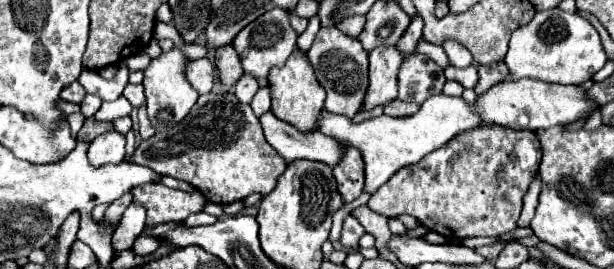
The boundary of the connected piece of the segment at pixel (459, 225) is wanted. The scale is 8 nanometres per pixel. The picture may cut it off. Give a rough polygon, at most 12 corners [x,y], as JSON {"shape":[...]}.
{"shape":[[480,125],[368,201],[446,239],[518,227],[532,131]]}

